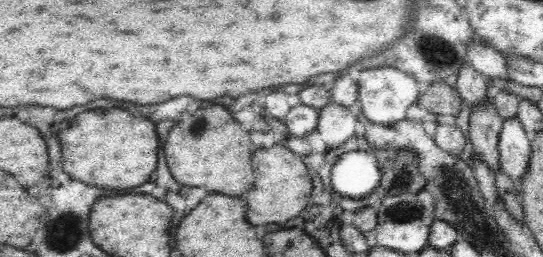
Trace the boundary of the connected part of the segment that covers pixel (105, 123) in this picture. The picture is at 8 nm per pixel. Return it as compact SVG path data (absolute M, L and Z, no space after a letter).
M94 109L76 115L58 139L62 145L64 171L78 181L104 189L138 187L150 179L156 167L158 139L154 125L124 109Z

